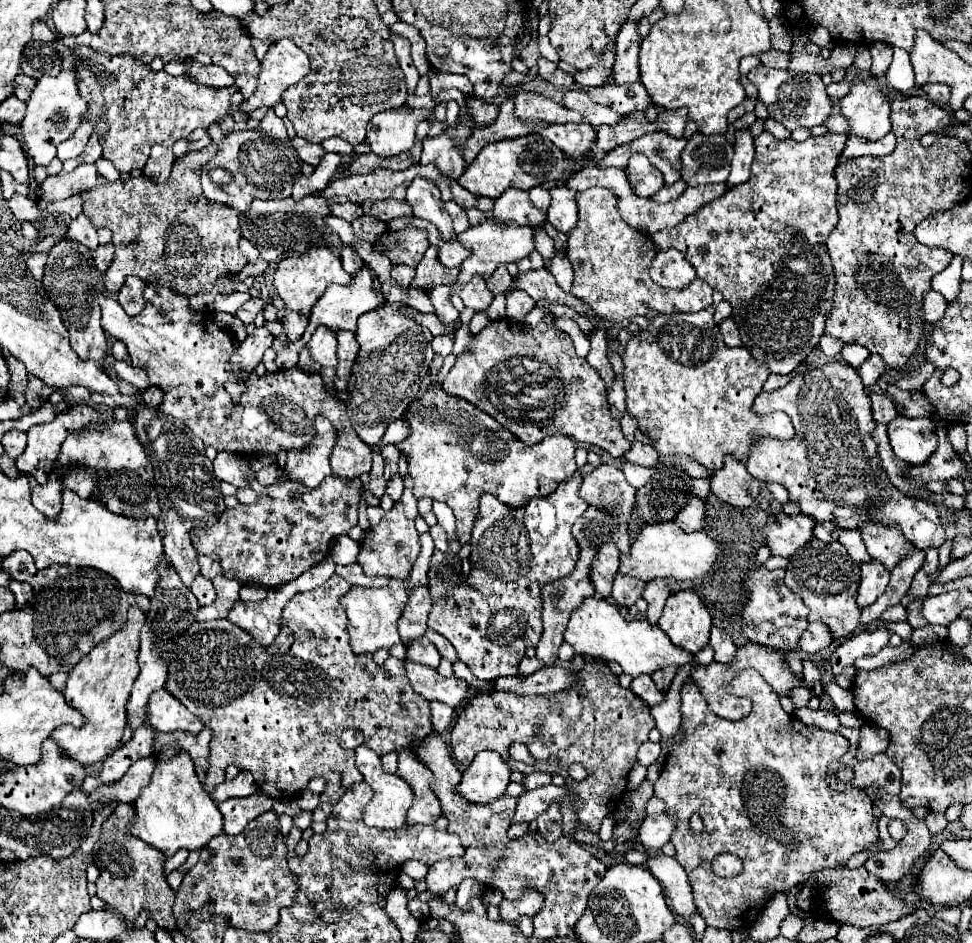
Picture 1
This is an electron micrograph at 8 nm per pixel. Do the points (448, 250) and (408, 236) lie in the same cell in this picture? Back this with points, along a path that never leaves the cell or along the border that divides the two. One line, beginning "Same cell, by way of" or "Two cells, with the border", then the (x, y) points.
Two cells, with the border (387, 227), (396, 230), (402, 229), (406, 226), (417, 226), (420, 228), (425, 228), (429, 232), (430, 245)

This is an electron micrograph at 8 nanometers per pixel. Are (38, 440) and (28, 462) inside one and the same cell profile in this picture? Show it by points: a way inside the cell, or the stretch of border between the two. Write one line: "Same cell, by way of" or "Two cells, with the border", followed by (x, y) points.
Same cell, by way of (30, 451)

